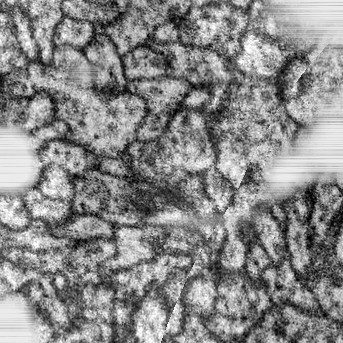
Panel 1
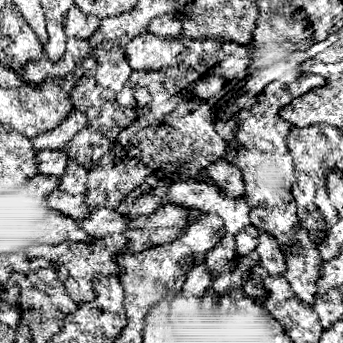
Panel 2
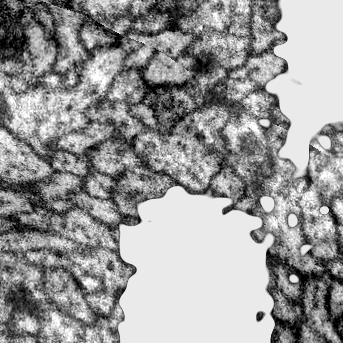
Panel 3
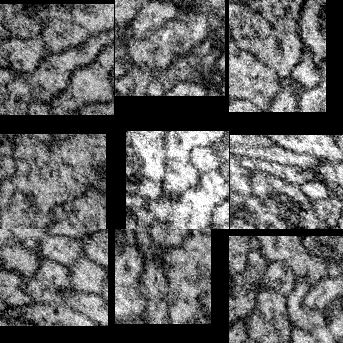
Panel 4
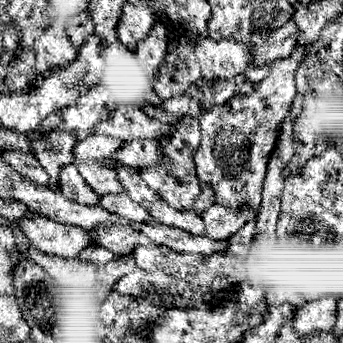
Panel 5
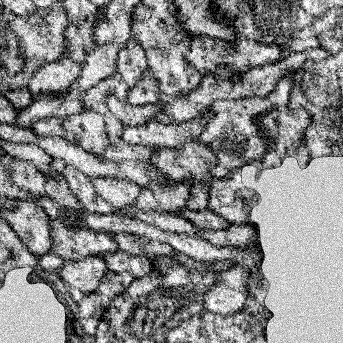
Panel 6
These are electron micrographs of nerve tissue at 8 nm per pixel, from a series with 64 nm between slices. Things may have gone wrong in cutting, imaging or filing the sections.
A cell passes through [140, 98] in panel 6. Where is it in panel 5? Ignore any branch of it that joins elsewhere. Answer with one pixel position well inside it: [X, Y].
[149, 54]

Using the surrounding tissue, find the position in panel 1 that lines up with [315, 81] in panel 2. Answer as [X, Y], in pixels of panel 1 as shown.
[323, 71]

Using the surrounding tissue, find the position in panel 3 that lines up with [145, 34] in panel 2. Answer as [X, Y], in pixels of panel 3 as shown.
[137, 28]

